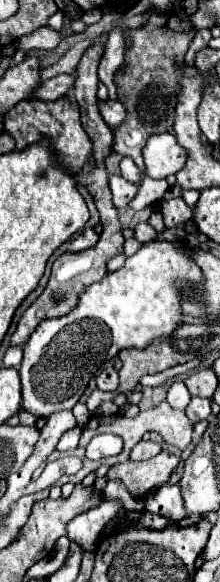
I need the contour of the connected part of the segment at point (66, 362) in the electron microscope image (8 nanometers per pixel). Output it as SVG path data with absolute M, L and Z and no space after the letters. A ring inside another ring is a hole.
M149 241L145 243L133 257L125 261L125 267L117 273L109 273L103 281L93 283L87 287L87 291L81 295L79 305L75 311L71 311L67 317L41 321L35 333L29 337L19 367L21 377L21 393L23 403L21 407L35 415L35 417L49 417L51 413L71 409L79 397L83 395L89 379L97 373L97 369L113 359L121 349L127 347L145 347L157 337L169 337L177 325L183 323L181 315L181 283L201 283L203 275L201 269L191 261L189 251L183 241L167 243L167 241Z

